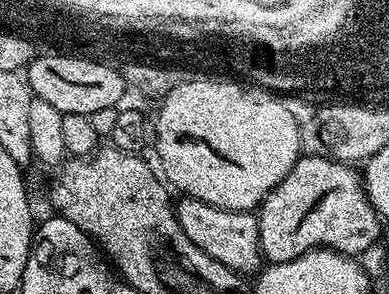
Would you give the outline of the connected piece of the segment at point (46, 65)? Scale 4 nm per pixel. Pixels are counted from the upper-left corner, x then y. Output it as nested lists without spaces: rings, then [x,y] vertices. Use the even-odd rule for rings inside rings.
[[[37,56],[30,60],[27,65],[27,83],[36,99],[51,102],[51,106],[55,106],[55,110],[62,114],[83,114],[87,117],[95,114],[95,110],[117,108],[127,91],[126,80],[120,71],[109,65],[102,68],[96,62],[82,63],[81,59],[76,61],[69,57],[50,59]]]

